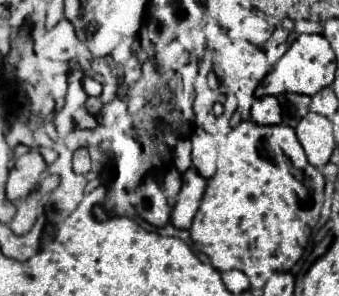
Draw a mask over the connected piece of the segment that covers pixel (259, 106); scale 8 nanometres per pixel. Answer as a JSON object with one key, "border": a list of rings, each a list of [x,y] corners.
{"border":[[[260,97],[254,101],[252,105],[252,121],[256,121],[258,125],[280,125],[282,117],[280,117],[280,107],[276,97]]]}

